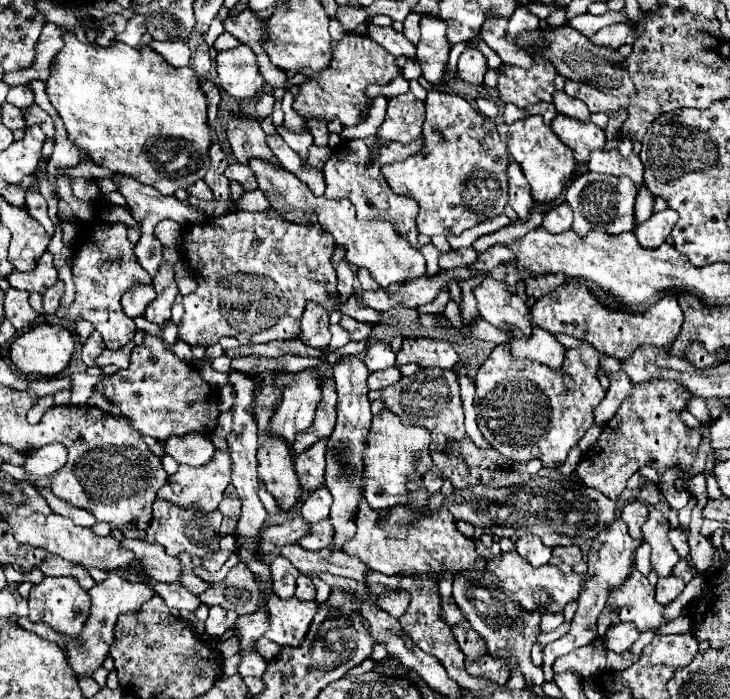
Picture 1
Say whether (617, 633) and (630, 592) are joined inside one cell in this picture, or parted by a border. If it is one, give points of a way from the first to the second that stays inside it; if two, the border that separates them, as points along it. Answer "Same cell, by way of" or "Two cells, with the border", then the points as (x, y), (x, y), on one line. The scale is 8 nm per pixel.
Two cells, with the border (602, 640), (603, 637), (606, 635), (608, 628), (613, 623), (635, 623), (641, 633)

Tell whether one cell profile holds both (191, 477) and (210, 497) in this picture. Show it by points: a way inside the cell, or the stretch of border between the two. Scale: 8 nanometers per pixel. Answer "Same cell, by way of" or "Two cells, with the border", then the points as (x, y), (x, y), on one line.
Same cell, by way of (200, 489)

